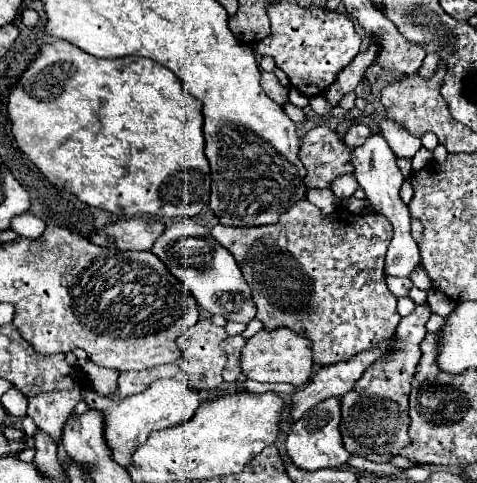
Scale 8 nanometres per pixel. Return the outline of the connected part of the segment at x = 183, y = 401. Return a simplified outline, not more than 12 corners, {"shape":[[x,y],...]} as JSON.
{"shape":[[174,378],[112,404],[88,388],[108,408],[104,432],[120,466],[150,432],[186,422],[198,394]]}

